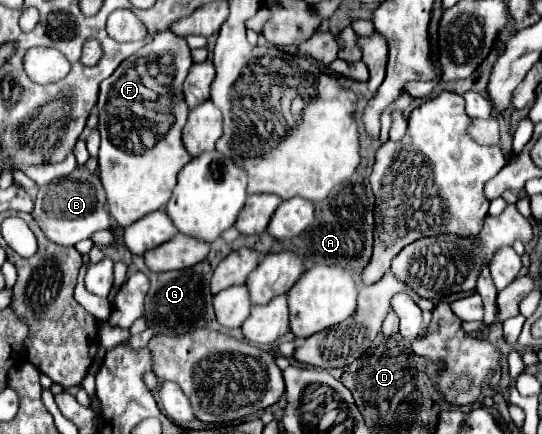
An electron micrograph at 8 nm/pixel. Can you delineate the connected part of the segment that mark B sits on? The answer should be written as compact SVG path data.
M76 168L70 176L42 186L36 194L32 216L44 236L60 246L74 246L76 242L90 238L94 232L112 226L112 218L106 210L106 194L102 182L98 174L90 174L86 168Z

